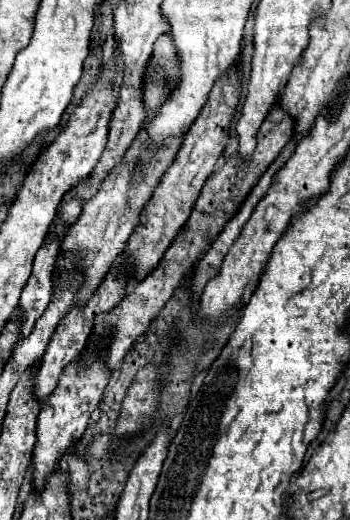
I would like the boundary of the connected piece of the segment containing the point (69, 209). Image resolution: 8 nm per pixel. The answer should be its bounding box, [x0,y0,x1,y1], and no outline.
[61,198,81,222]

